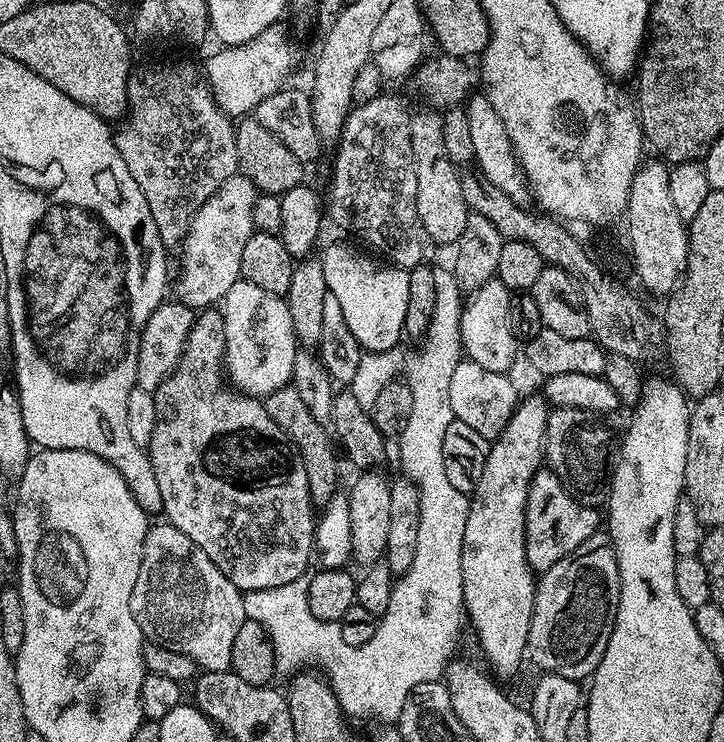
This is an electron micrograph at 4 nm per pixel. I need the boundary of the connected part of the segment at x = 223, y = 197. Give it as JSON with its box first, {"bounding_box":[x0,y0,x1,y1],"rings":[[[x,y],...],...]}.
{"bounding_box":[175,174,258,310],"rings":[[[237,174],[226,178],[226,182],[196,211],[192,217],[188,234],[183,237],[184,244],[184,269],[180,272],[180,281],[175,281],[175,299],[179,303],[187,304],[193,310],[203,310],[217,302],[223,301],[224,296],[234,286],[236,280],[241,279],[240,267],[242,266],[242,249],[246,246],[246,238],[253,234],[252,206],[256,201],[258,189],[247,176]]]}

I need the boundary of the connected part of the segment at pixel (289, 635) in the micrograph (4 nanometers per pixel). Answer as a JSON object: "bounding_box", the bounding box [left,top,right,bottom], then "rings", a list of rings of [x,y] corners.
{"bounding_box":[245,266,469,724],"rings":[[[436,266],[434,267],[434,282],[436,283],[436,301],[434,302],[434,314],[432,315],[432,321],[428,326],[428,331],[424,333],[422,337],[421,346],[417,352],[412,352],[409,356],[396,356],[395,351],[381,352],[379,354],[364,354],[360,357],[360,365],[358,366],[358,374],[356,375],[357,381],[363,382],[368,380],[364,384],[364,388],[369,394],[375,394],[381,391],[382,384],[384,382],[392,382],[397,379],[396,368],[401,368],[404,371],[402,376],[403,383],[410,386],[410,394],[412,395],[412,405],[410,406],[410,418],[406,422],[406,426],[400,431],[398,437],[398,443],[400,443],[400,464],[404,467],[404,472],[409,476],[411,483],[420,491],[420,510],[422,512],[422,518],[418,522],[418,550],[414,550],[414,562],[410,566],[410,570],[404,573],[403,576],[399,577],[395,581],[392,593],[390,594],[390,606],[386,606],[386,610],[381,616],[378,617],[376,622],[376,633],[374,638],[370,638],[370,642],[366,642],[362,646],[350,646],[344,638],[342,638],[342,632],[339,621],[327,621],[318,619],[313,616],[313,612],[309,610],[308,592],[310,582],[312,581],[313,571],[308,569],[304,571],[298,578],[294,578],[292,582],[288,582],[286,586],[282,586],[278,589],[269,591],[266,595],[261,597],[264,606],[261,608],[260,605],[249,601],[245,605],[245,615],[256,622],[258,622],[267,632],[268,637],[271,640],[271,644],[274,646],[275,652],[275,666],[276,673],[279,677],[285,676],[285,678],[297,675],[300,671],[303,671],[304,666],[320,666],[324,672],[323,675],[326,677],[328,683],[332,688],[332,692],[339,700],[340,709],[345,715],[349,717],[356,716],[358,718],[376,718],[382,722],[392,722],[392,724],[399,721],[402,706],[405,705],[406,698],[414,690],[414,686],[422,686],[422,682],[434,682],[440,680],[444,675],[444,670],[448,666],[449,662],[453,659],[454,653],[452,651],[456,648],[456,639],[460,636],[460,616],[465,615],[464,611],[464,587],[462,586],[462,534],[466,534],[466,518],[468,517],[468,501],[469,497],[463,492],[454,490],[454,485],[450,482],[450,478],[446,478],[446,466],[444,465],[444,459],[442,458],[442,438],[446,438],[446,426],[450,426],[450,422],[454,419],[452,414],[452,408],[448,405],[448,391],[450,390],[450,378],[454,374],[454,366],[458,366],[458,362],[462,359],[462,345],[460,342],[460,313],[462,311],[462,293],[458,282],[456,281],[456,275],[452,272],[451,267]]]}

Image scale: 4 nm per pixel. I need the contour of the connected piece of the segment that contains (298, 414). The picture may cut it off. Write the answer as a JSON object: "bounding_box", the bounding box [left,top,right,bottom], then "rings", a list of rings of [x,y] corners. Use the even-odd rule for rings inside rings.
{"bounding_box":[262,386,338,506],"rings":[[[285,386],[274,390],[269,396],[263,397],[262,403],[266,414],[270,414],[270,418],[274,418],[274,422],[278,422],[280,429],[287,436],[291,436],[292,443],[296,445],[300,452],[302,462],[306,466],[306,482],[313,505],[323,506],[328,504],[330,498],[338,490],[338,484],[336,484],[337,449],[334,447],[329,431],[327,434],[324,430],[325,425],[316,420],[314,414],[310,414],[310,410],[306,410],[306,402],[302,402],[298,390],[294,387]],[[332,444],[334,449],[332,449]]]}

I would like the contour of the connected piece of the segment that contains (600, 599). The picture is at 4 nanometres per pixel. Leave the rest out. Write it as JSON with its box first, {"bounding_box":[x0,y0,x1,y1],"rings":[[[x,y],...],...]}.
{"bounding_box":[527,530,620,682],"rings":[[[597,530],[537,579],[527,651],[545,673],[584,682],[606,654],[620,597],[620,571],[607,531]]]}

